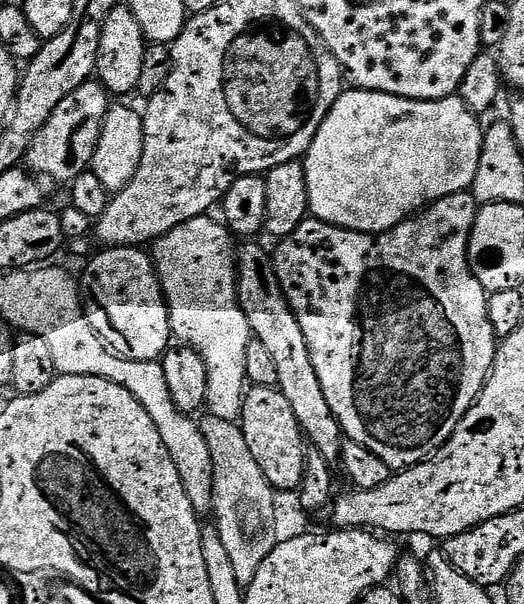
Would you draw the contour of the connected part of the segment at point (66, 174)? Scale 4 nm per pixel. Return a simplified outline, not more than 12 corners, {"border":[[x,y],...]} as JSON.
{"border":[[110,93],[66,94],[28,147],[27,167],[64,186],[92,167]]}

